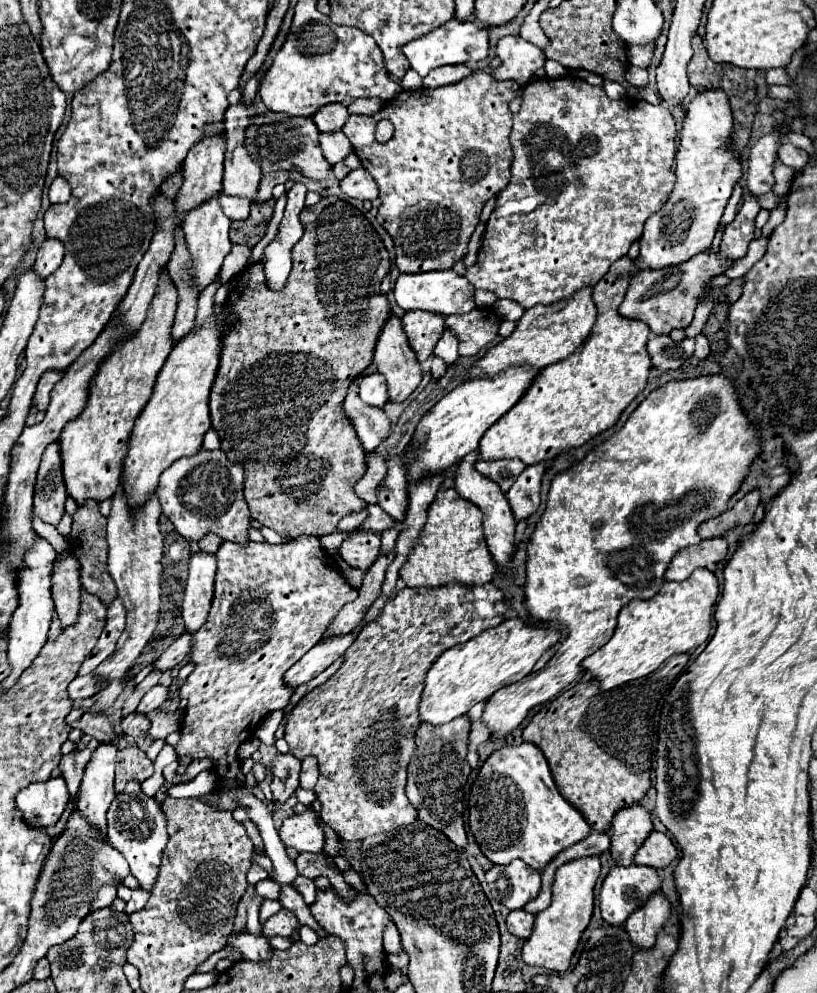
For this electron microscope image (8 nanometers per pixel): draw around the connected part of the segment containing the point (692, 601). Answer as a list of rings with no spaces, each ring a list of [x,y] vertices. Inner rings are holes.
[[[708,568],[694,570],[694,574],[684,582],[664,582],[664,586],[660,588],[660,592],[654,598],[650,598],[650,600],[632,600],[620,612],[618,628],[616,628],[612,640],[606,646],[602,646],[600,650],[596,650],[594,654],[590,654],[582,662],[582,668],[586,672],[590,672],[596,682],[604,682],[604,690],[610,690],[610,688],[622,686],[630,680],[638,680],[638,678],[648,676],[666,658],[670,658],[674,654],[690,652],[690,650],[698,648],[700,644],[704,644],[708,640],[710,630],[712,630],[712,614],[714,614],[714,606],[718,602],[718,596],[720,596],[718,578]]]

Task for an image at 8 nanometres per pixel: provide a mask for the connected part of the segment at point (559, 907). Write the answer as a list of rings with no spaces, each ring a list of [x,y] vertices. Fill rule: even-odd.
[[[596,856],[572,860],[556,870],[556,880],[552,886],[552,904],[536,914],[532,936],[524,942],[522,948],[522,960],[526,964],[544,966],[558,974],[570,968],[570,960],[594,912],[594,886],[598,876],[600,876],[600,860]]]

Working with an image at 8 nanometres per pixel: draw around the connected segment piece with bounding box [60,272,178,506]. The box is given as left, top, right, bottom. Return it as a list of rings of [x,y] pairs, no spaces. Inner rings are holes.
[[[162,272],[158,292],[148,308],[148,316],[142,328],[128,340],[120,342],[116,350],[100,364],[98,374],[92,380],[88,404],[78,420],[66,424],[60,436],[60,456],[62,456],[62,474],[66,492],[80,506],[86,500],[108,500],[114,496],[120,476],[122,464],[128,452],[128,440],[132,436],[132,428],[144,406],[148,404],[156,376],[164,366],[170,350],[174,348],[174,340],[170,336],[170,328],[174,324],[178,292],[172,284],[168,272]]]

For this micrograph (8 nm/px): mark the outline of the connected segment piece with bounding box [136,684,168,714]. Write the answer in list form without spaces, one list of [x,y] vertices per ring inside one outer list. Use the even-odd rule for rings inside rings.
[[[154,686],[152,690],[148,690],[146,694],[144,694],[144,698],[140,700],[140,704],[138,704],[138,712],[140,714],[148,714],[148,712],[152,712],[152,710],[156,710],[156,708],[160,708],[162,706],[162,702],[166,700],[166,696],[168,696],[168,688],[164,688],[164,686]]]

